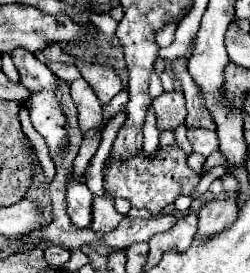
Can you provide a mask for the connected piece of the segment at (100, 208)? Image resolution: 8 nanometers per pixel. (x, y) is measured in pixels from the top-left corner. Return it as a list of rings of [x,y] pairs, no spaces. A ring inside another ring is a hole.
[[[106,190],[104,196],[94,196],[92,200],[92,224],[90,228],[96,232],[108,232],[118,226],[124,216],[114,208],[114,196]]]

